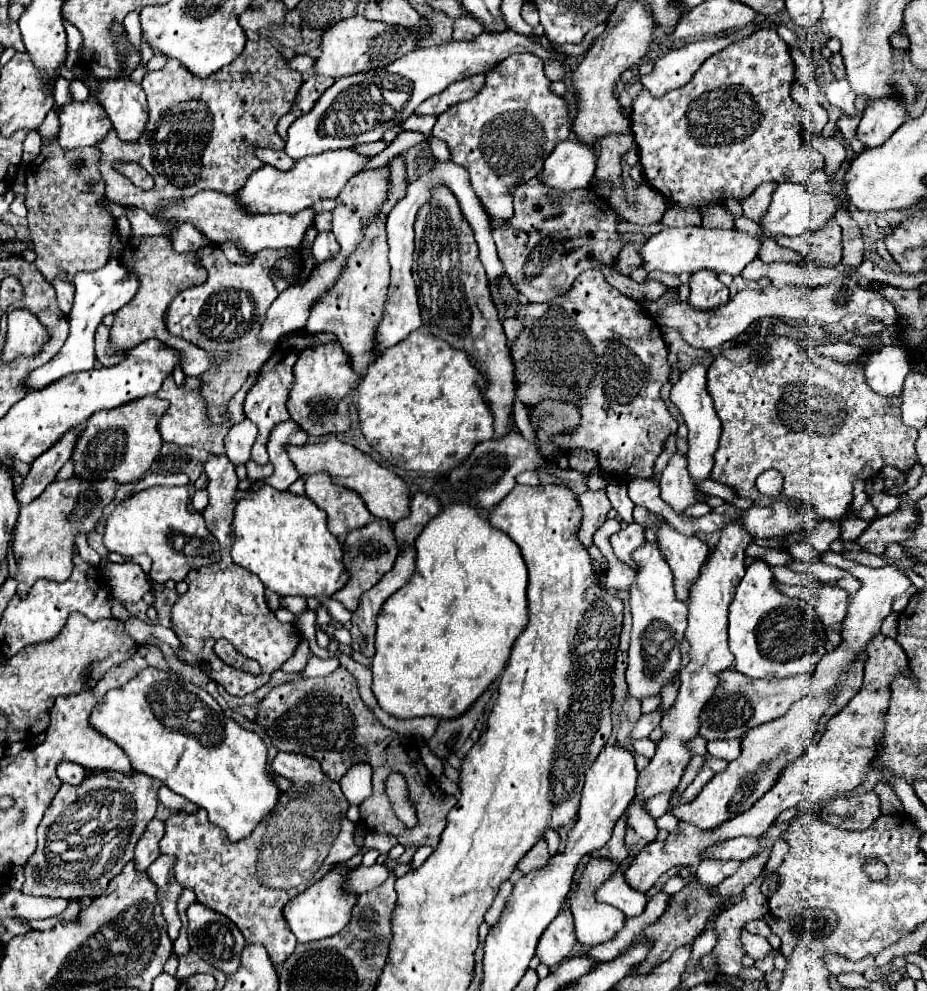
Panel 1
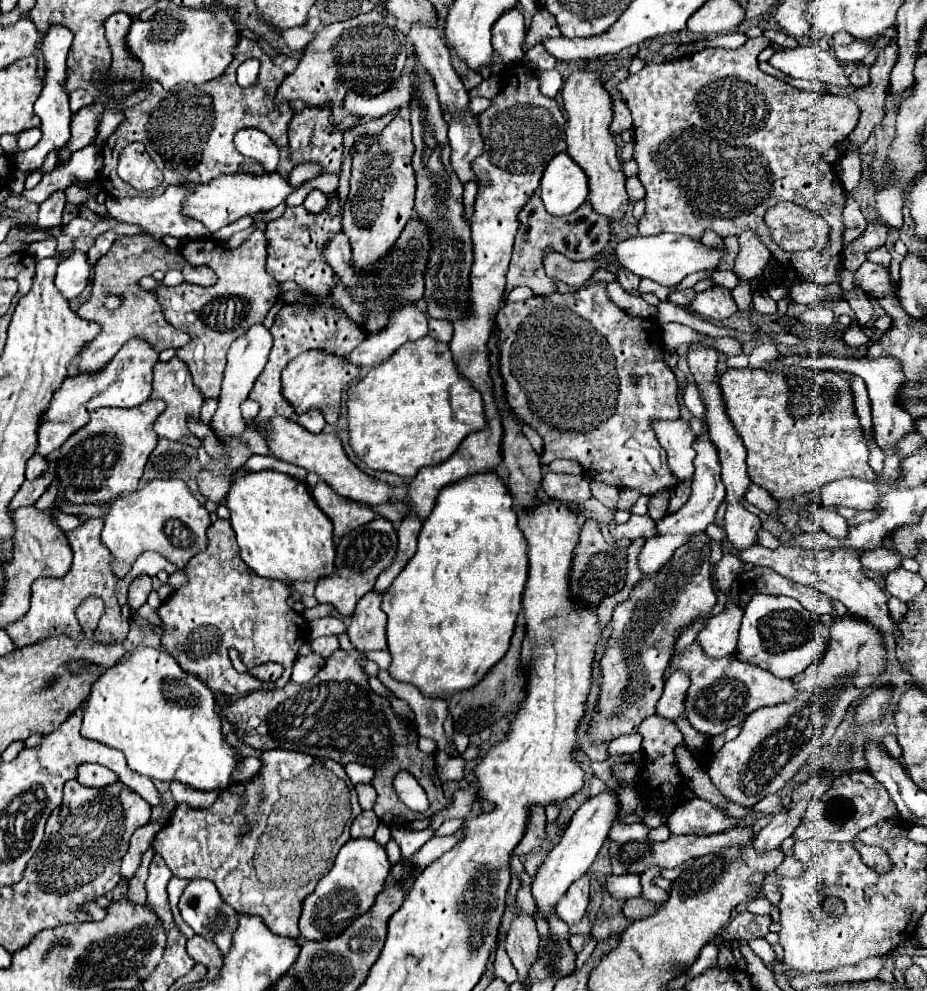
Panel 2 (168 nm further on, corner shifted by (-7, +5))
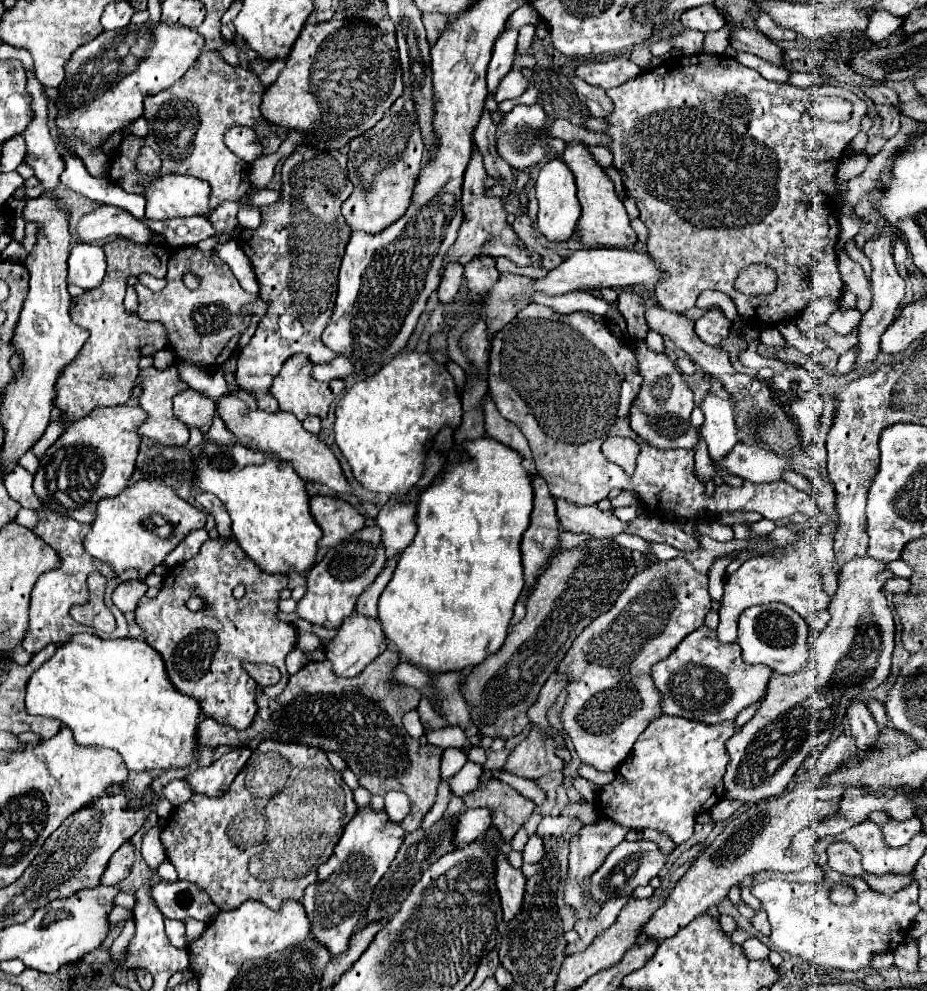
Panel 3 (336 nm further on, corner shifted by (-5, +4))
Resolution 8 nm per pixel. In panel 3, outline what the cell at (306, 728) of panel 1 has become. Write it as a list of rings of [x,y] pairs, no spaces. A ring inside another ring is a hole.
[[[388,647],[354,679],[336,677],[328,661],[310,661],[298,673],[290,675],[280,697],[270,699],[264,693],[258,693],[258,713],[248,729],[236,731],[210,717],[200,719],[198,745],[256,749],[260,741],[276,739],[338,751],[346,765],[356,773],[360,787],[378,795],[384,795],[386,791],[404,791],[410,797],[412,811],[402,821],[402,827],[406,833],[416,831],[436,801],[442,749],[424,749],[402,727],[402,715],[416,709],[422,695],[418,689],[398,683],[392,677],[392,671],[400,661],[396,647]]]

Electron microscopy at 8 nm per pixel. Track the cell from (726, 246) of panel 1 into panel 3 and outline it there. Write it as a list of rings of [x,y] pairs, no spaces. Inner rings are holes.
[[[580,249],[574,251],[568,259],[564,259],[556,269],[548,271],[546,277],[536,279],[530,287],[534,293],[546,293],[546,295],[566,295],[572,291],[586,291],[586,289],[622,289],[630,285],[642,285],[646,289],[654,289],[654,285],[660,281],[662,271],[654,265],[654,259],[648,253],[640,253],[634,249]]]

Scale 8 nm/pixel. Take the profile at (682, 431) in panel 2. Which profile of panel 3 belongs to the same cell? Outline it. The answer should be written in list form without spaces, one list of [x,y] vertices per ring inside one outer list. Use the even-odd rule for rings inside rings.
[[[638,339],[632,343],[638,355],[638,373],[642,375],[642,387],[630,409],[630,427],[652,447],[658,449],[694,449],[698,443],[698,431],[690,423],[694,409],[694,395],[682,381],[680,371],[666,353],[650,351],[646,341]]]

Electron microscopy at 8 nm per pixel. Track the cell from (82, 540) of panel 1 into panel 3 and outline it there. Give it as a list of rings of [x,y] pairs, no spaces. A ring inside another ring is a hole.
[[[20,509],[16,519],[14,519],[18,525],[24,525],[24,527],[34,527],[38,523],[38,515],[32,511],[32,509]]]

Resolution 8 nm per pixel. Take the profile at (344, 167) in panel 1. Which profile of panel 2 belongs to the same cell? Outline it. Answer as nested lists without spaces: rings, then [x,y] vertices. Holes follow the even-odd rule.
[[[264,172],[264,174],[234,174],[234,176],[222,176],[212,180],[210,184],[198,184],[194,188],[194,194],[184,202],[184,214],[200,220],[206,224],[206,228],[214,234],[222,226],[236,222],[244,216],[254,216],[258,212],[268,212],[282,204],[288,194],[298,190],[290,184],[288,176],[282,176],[278,172]]]

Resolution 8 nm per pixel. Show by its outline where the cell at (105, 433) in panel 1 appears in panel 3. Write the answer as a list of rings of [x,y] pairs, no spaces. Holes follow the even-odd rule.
[[[98,407],[84,419],[66,427],[54,445],[40,457],[40,467],[34,475],[34,493],[42,507],[70,515],[80,523],[92,523],[96,503],[104,497],[118,495],[134,471],[134,461],[140,447],[138,425],[146,419],[140,407]]]

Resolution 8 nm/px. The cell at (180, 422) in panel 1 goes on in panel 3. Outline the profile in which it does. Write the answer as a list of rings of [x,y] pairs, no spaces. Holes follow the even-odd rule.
[[[170,365],[166,371],[158,371],[154,367],[142,369],[138,379],[142,379],[142,395],[138,395],[138,405],[146,411],[146,421],[140,425],[138,435],[150,437],[162,445],[184,445],[188,443],[188,427],[172,413],[172,397],[184,389],[188,389],[186,383],[180,381],[176,367]]]

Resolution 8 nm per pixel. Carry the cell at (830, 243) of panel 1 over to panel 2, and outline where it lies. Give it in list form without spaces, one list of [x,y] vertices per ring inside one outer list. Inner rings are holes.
[[[758,36],[750,38],[736,50],[704,48],[678,60],[668,60],[662,64],[650,62],[638,74],[628,76],[628,80],[618,86],[632,112],[636,144],[634,160],[638,164],[638,178],[646,188],[646,214],[638,222],[638,230],[642,236],[676,232],[700,240],[706,228],[716,230],[722,238],[730,234],[740,236],[746,228],[754,228],[770,252],[780,260],[780,264],[796,270],[818,286],[826,286],[836,280],[836,268],[842,260],[842,210],[846,206],[846,198],[836,172],[830,163],[824,164],[824,161],[839,159],[835,144],[852,132],[860,110],[846,96],[832,100],[830,96],[818,92],[802,92],[762,72],[758,68],[756,56],[768,46],[772,46],[772,40]],[[788,130],[794,132],[794,142],[802,142],[800,146],[784,146],[784,132]],[[778,202],[800,204],[824,218],[830,226],[830,246],[822,252],[782,250],[772,240],[764,222],[766,210]]]

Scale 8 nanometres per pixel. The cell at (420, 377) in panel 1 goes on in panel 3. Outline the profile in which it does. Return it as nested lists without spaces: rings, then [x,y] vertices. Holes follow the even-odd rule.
[[[402,351],[402,353],[398,353],[388,365],[384,365],[376,375],[366,377],[366,379],[362,379],[362,381],[354,383],[354,385],[344,393],[344,397],[342,397],[342,399],[338,401],[338,405],[336,405],[334,439],[336,439],[336,445],[340,447],[342,455],[346,457],[346,461],[348,461],[348,465],[350,465],[350,469],[352,469],[354,479],[356,479],[364,489],[368,489],[368,491],[372,491],[372,493],[406,495],[406,493],[418,483],[418,479],[422,477],[424,459],[426,459],[426,455],[424,455],[424,445],[426,445],[430,439],[434,439],[434,435],[436,435],[444,425],[450,425],[450,427],[458,429],[458,427],[460,427],[460,421],[462,421],[462,405],[460,405],[460,399],[458,399],[458,393],[456,393],[456,387],[454,387],[452,375],[446,371],[446,367],[440,365],[440,363],[436,363],[428,353],[416,353],[416,351],[406,353],[406,351]]]

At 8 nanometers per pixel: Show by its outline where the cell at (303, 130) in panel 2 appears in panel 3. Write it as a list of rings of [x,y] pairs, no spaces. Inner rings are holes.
[[[296,147],[282,165],[280,199],[260,207],[262,221],[258,229],[242,229],[236,243],[250,259],[260,285],[260,299],[268,303],[268,313],[260,319],[250,343],[240,349],[236,379],[250,391],[258,407],[278,411],[272,399],[270,383],[280,373],[286,359],[304,353],[312,363],[328,363],[334,357],[320,335],[328,325],[338,289],[338,269],[352,229],[340,213],[340,205],[352,193],[346,171],[346,155],[340,151],[314,151]]]

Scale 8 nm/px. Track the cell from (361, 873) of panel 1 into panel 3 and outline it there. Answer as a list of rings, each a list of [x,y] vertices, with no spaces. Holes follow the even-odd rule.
[[[468,809],[466,813],[460,815],[460,823],[456,825],[454,831],[454,843],[472,843],[474,839],[480,839],[482,835],[488,833],[492,827],[492,815],[488,809]]]

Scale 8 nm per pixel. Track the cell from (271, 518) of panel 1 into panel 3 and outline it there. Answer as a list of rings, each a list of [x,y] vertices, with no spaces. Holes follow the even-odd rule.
[[[204,441],[198,453],[192,457],[192,475],[190,475],[192,489],[200,493],[214,493],[226,507],[232,519],[232,531],[238,545],[246,551],[246,555],[264,571],[268,573],[302,573],[314,565],[316,557],[316,543],[322,537],[322,531],[316,527],[308,501],[310,495],[306,491],[304,481],[292,471],[288,461],[280,461],[272,453],[254,451],[240,443],[232,445],[218,445],[214,441]]]

